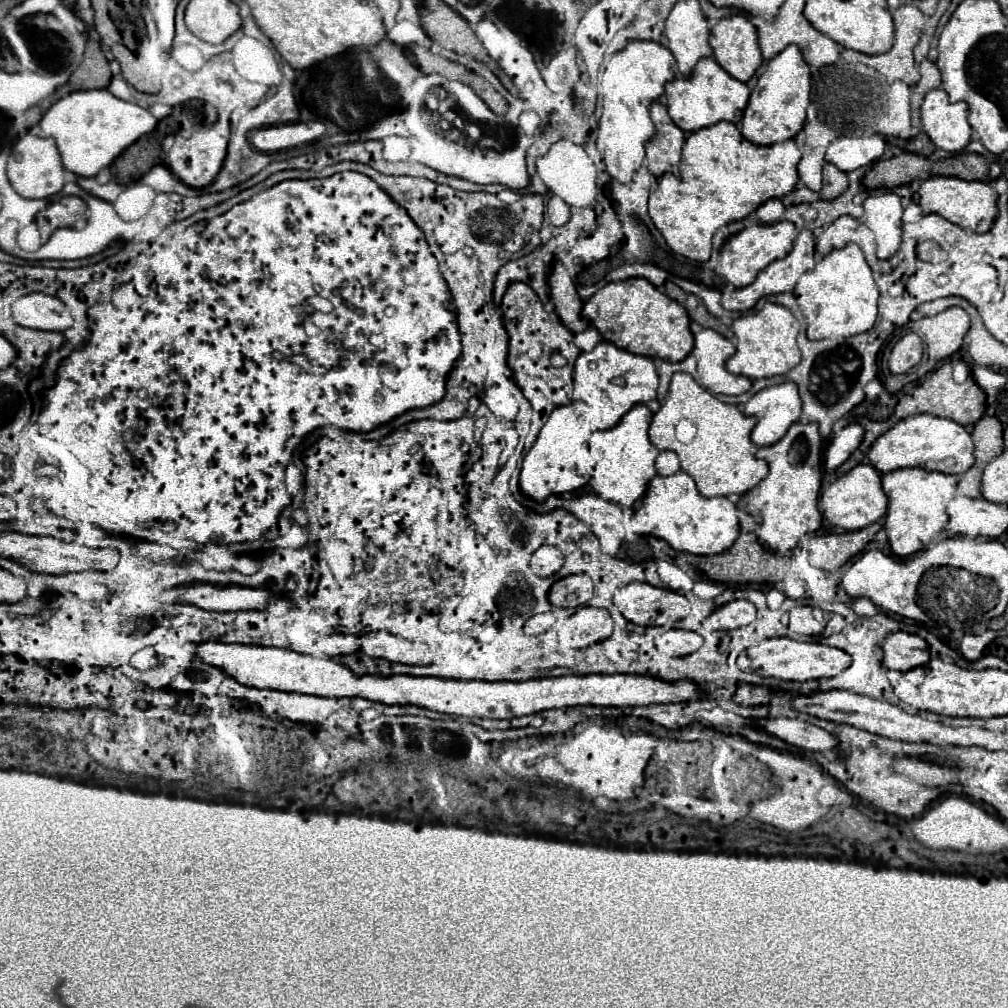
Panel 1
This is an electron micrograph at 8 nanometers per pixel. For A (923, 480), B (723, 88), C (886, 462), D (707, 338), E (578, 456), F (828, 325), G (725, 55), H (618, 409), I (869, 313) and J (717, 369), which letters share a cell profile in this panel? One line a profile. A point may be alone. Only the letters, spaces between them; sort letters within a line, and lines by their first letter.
A
B
C
D J
E
F I
G
H

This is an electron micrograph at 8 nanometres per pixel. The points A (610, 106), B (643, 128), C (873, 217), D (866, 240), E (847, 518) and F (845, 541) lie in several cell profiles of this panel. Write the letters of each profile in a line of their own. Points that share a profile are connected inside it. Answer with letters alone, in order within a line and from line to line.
A B
C
D
E
F

